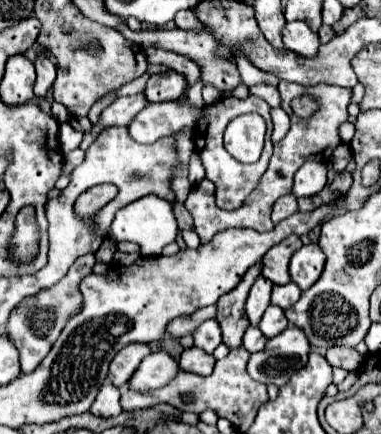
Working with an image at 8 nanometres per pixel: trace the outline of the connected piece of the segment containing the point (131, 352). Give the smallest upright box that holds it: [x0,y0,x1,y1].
[110,343,150,387]

